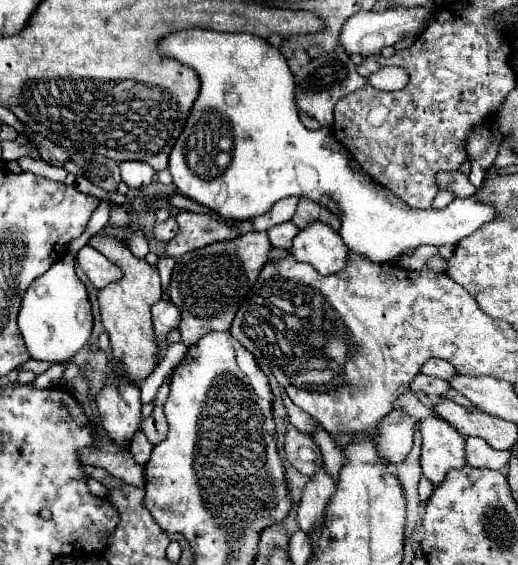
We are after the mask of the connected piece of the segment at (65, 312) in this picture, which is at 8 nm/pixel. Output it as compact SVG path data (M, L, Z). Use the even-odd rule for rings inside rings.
M65 254L43 276L33 280L23 296L17 322L25 346L35 360L47 360L51 364L69 362L75 352L89 340L93 330L91 302L85 284L75 274L75 258L71 254Z

